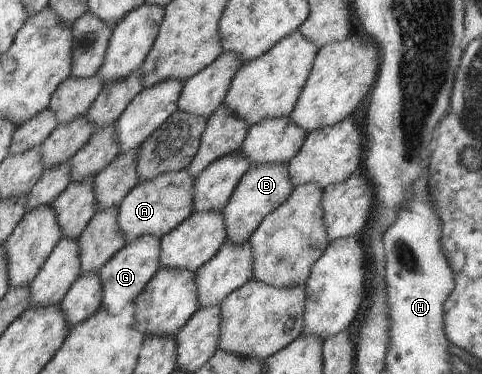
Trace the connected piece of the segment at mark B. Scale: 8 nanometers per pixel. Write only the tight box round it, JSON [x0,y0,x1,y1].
[222,163,294,244]

